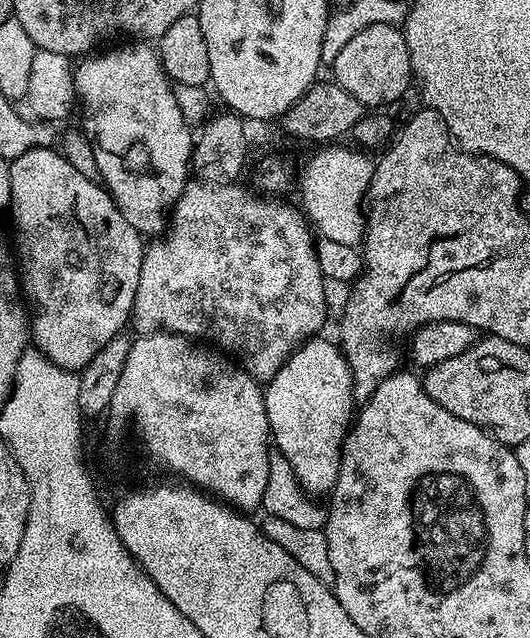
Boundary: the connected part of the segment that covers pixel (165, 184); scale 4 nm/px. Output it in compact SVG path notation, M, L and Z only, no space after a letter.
M143 39L131 44L135 45L123 45L108 53L96 52L94 55L84 56L73 69L75 95L78 108L83 108L81 128L91 140L93 155L97 155L102 184L114 199L121 215L129 219L129 223L139 234L159 235L168 224L168 210L183 194L183 188L189 180L187 167L192 164L192 126L181 115L175 89L167 72L163 70L158 48Z

